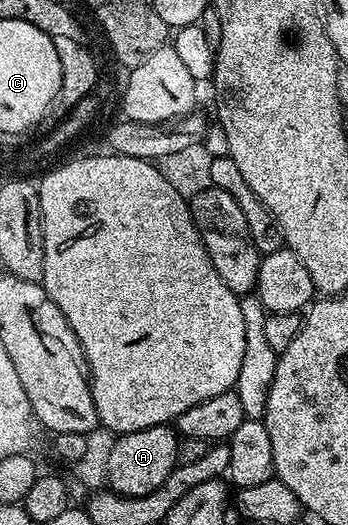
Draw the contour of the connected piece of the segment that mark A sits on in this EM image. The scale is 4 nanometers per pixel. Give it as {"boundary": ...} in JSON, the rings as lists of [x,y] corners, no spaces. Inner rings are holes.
{"boundary":[[[170,424],[152,426],[148,430],[121,433],[114,441],[112,452],[108,457],[107,472],[104,475],[105,483],[110,483],[107,484],[109,491],[117,492],[120,496],[143,496],[156,490],[168,478],[168,474],[172,474],[172,470],[179,465],[179,439],[177,431]]]}

